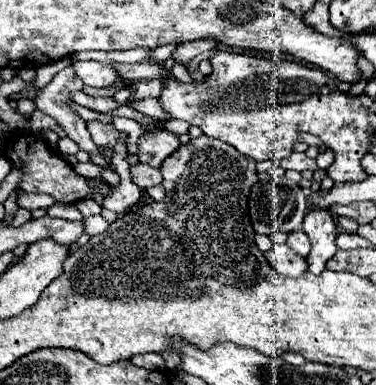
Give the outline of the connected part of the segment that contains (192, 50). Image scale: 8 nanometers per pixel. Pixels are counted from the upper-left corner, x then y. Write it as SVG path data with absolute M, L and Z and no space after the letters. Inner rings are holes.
M194 40L194 42L188 42L188 44L180 44L174 50L172 58L174 58L174 62L178 62L178 64L182 64L186 68L192 58L196 58L200 52L212 50L212 48L216 48L214 40Z

